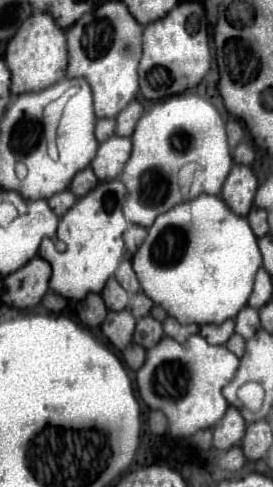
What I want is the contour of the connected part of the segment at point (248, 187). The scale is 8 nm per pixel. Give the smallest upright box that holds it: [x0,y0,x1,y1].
[221,165,257,217]

